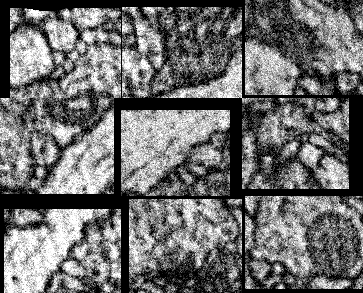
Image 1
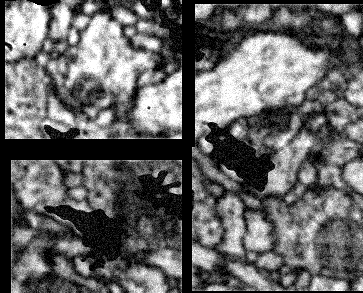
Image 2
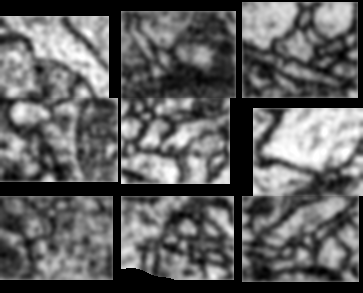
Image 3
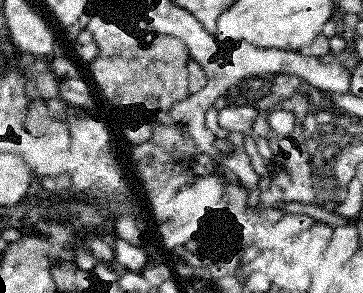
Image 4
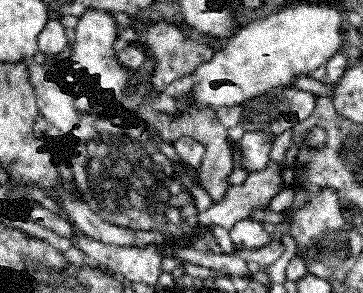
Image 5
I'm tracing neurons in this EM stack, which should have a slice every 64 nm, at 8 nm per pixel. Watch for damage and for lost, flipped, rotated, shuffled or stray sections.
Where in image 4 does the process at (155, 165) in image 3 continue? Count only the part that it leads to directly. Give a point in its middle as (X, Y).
(294, 277)

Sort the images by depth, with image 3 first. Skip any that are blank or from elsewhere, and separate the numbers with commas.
3, 4, 5, 2, 1

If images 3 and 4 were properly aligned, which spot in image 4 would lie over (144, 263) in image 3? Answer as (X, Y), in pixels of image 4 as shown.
(63, 290)

